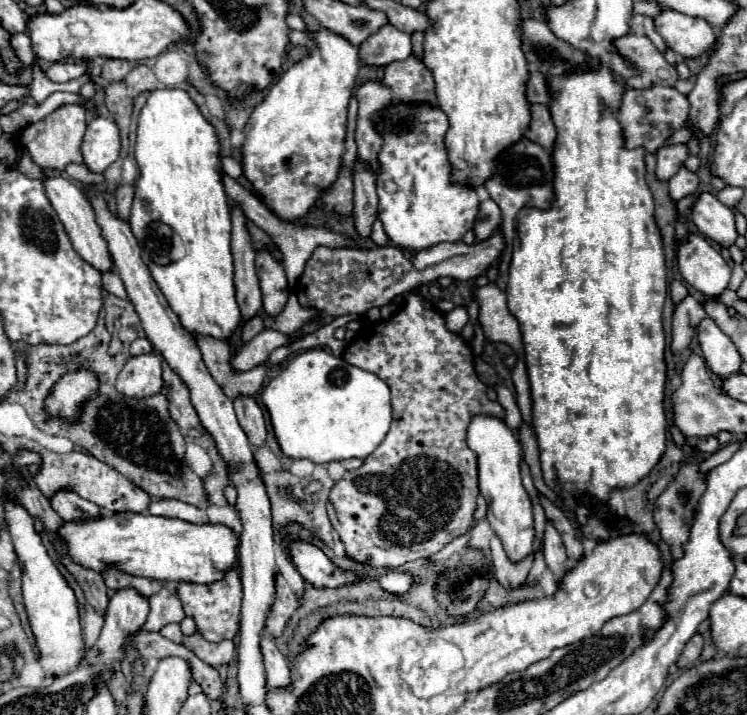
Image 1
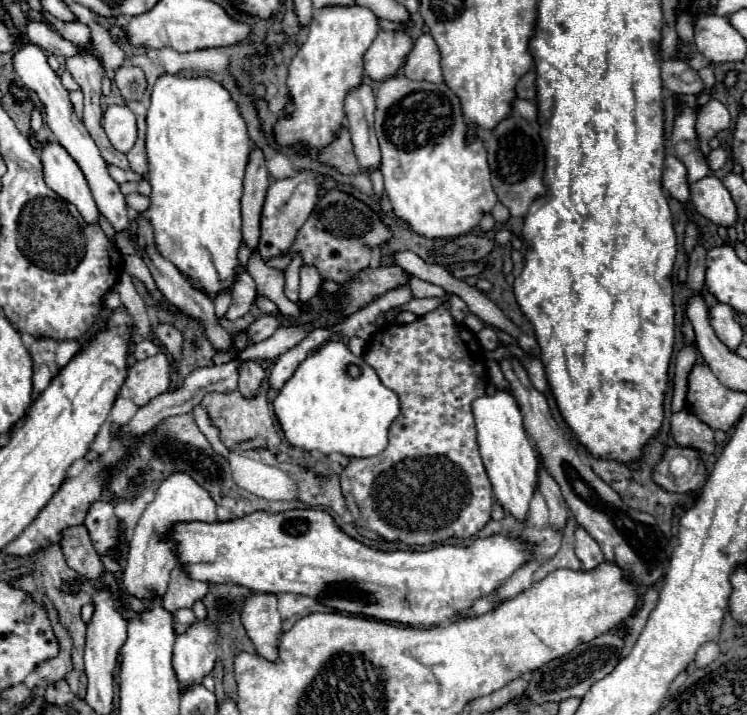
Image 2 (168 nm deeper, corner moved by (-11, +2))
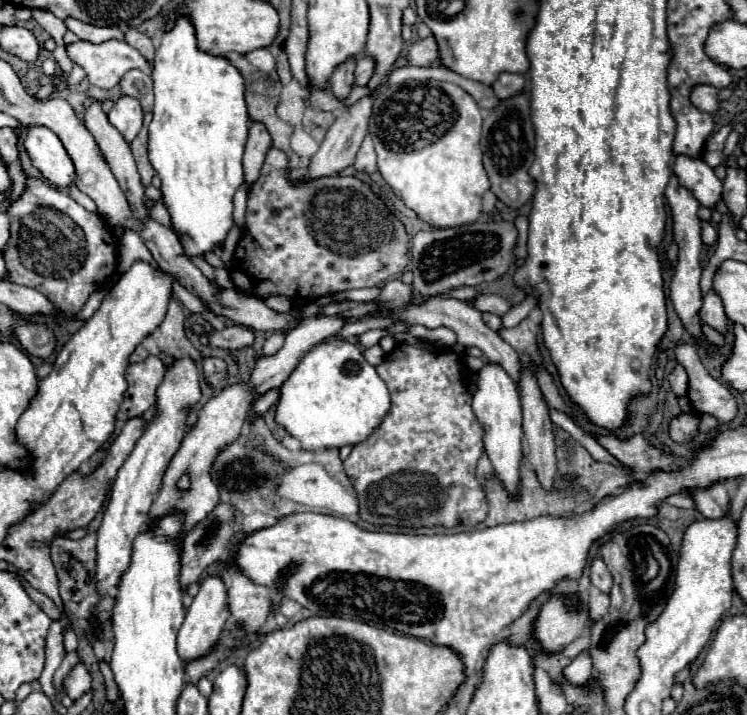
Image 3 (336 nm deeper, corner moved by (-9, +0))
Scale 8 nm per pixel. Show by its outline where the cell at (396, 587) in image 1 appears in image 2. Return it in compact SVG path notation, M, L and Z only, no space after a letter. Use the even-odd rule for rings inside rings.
M299 508L283 514L253 512L227 522L179 522L171 528L169 540L175 544L179 566L193 580L239 584L253 592L305 594L331 606L333 610L351 610L353 614L409 626L433 626L453 622L455 612L471 606L473 600L493 592L529 560L531 552L531 548L521 540L511 540L499 534L477 538L471 548L439 544L427 552L383 552L367 548L361 542L349 538L325 510L315 508Z

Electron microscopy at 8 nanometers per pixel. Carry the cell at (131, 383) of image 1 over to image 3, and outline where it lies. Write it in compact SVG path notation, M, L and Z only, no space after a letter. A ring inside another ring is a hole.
M147 356L143 362L129 364L125 380L129 384L121 412L129 418L143 416L155 404L155 390L165 376L165 364L159 356Z

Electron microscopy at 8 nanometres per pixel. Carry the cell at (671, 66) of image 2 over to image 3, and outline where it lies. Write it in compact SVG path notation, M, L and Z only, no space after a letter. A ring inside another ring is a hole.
M695 86L693 94L691 94L691 102L707 114L715 114L719 108L719 100L717 100L719 90L713 86Z

